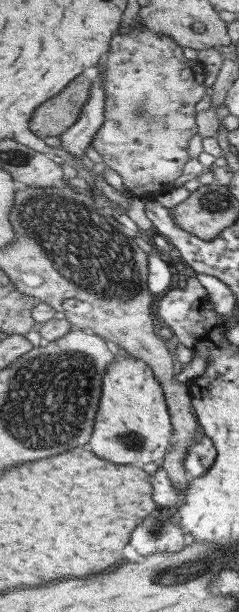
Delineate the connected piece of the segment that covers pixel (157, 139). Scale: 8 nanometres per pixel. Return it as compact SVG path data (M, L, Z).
M136 17L127 33L118 31L114 34L110 52L98 68L106 87L106 108L104 124L94 135L94 148L102 154L110 168L120 172L128 190L136 197L155 200L160 192L168 191L182 177L184 166L190 160L188 144L199 134L196 104L204 98L206 75L202 63L188 60L182 49L172 36L152 32L144 26L142 18Z

